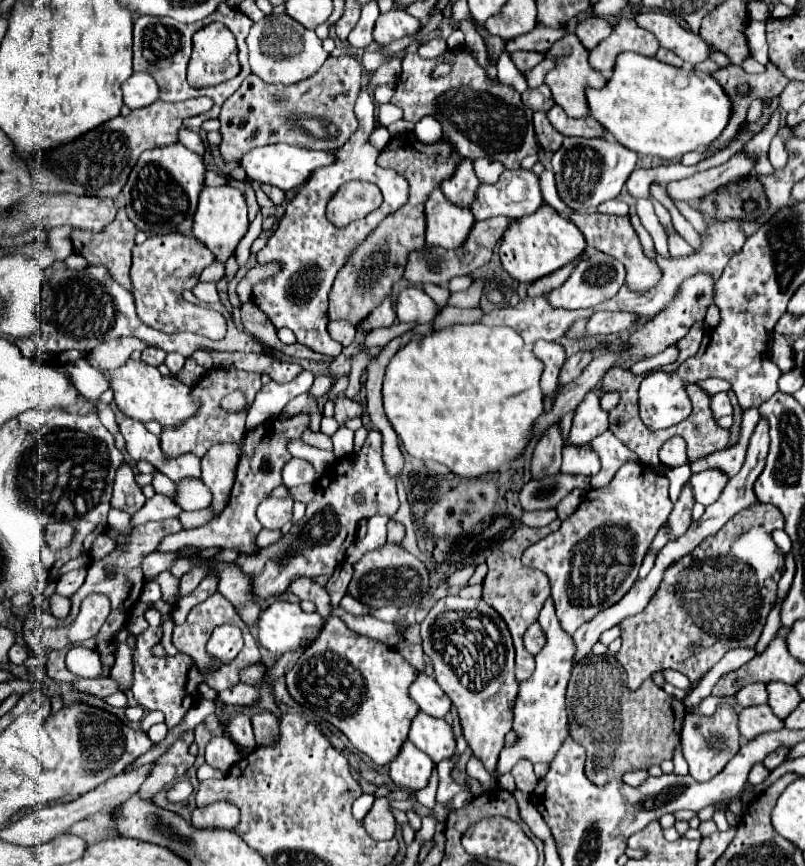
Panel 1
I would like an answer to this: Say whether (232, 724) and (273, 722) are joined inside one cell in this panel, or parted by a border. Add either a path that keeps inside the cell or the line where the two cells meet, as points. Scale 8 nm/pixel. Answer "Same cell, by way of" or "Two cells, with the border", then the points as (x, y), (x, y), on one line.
Two cells, with the border (251, 713), (251, 721), (253, 723), (253, 731), (255, 733), (256, 746)

